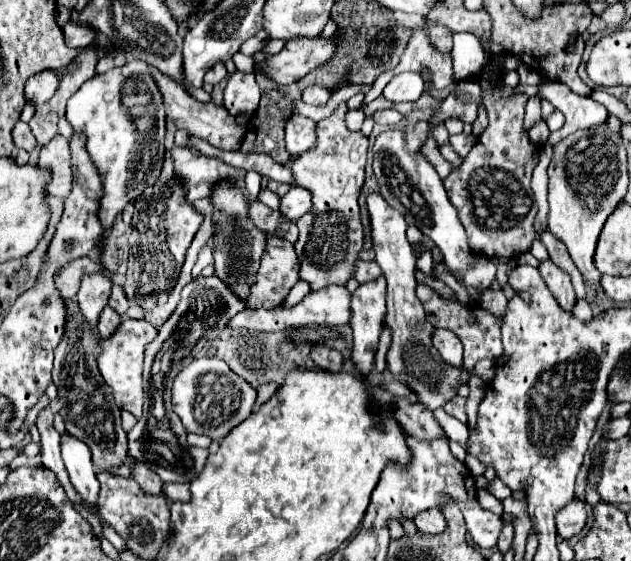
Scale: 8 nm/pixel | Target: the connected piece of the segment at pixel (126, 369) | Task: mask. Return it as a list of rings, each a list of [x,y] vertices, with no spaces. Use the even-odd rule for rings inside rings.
[[[123,319],[115,333],[101,341],[101,353],[97,357],[99,371],[105,383],[115,393],[115,403],[133,413],[137,419],[143,415],[143,357],[145,347],[157,337],[157,329],[149,325],[145,319]]]

